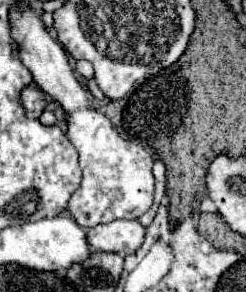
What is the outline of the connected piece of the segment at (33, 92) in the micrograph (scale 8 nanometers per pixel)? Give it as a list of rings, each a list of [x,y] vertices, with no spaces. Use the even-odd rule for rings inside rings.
[[[36,87],[22,89],[20,103],[22,103],[24,111],[26,111],[26,117],[30,117],[30,119],[38,119],[42,115],[42,111],[44,111],[44,105],[46,105],[44,93],[40,89],[36,89]]]

